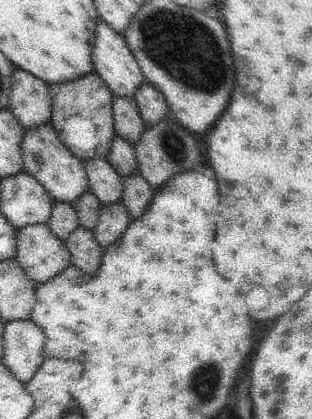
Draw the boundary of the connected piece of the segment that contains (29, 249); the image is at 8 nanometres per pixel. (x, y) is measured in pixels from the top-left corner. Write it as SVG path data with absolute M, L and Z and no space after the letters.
M30 224L17 232L17 260L30 280L44 284L71 264L71 254L48 224Z

